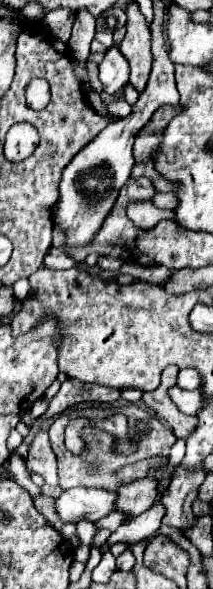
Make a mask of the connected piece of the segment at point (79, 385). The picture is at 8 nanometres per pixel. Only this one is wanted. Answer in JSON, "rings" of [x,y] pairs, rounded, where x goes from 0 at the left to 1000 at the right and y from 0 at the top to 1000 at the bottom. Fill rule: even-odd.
{"rings":[[[315,642],[296,649],[296,655],[286,655],[286,666],[230,683],[211,710],[286,703],[333,686],[371,686],[371,683],[493,683],[493,686],[531,686],[559,676],[568,676],[568,669],[540,659],[446,655],[446,652],[408,652],[408,649],[362,649],[352,642]]]}

